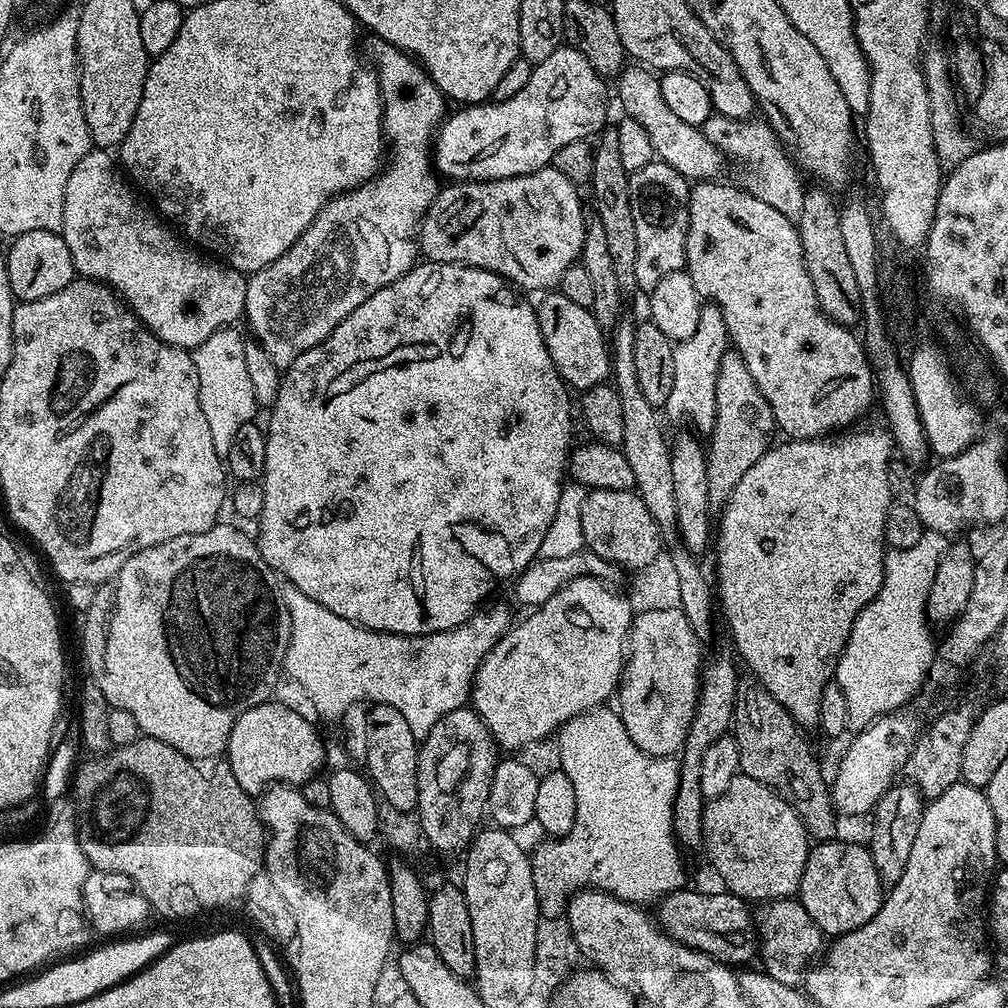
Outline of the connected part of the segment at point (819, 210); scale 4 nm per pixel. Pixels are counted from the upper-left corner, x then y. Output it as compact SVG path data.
M819 187L807 189L802 216L798 221L806 270L810 270L816 297L827 316L839 324L856 326L862 320L860 291L858 278L854 278L854 266L850 266L850 257L846 254L846 241L842 238L841 205L836 204L835 198L831 196L833 193L827 187Z

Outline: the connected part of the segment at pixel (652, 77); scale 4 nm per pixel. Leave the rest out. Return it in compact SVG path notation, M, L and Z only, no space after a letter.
M628 66L620 73L618 83L620 83L620 104L624 107L623 115L634 118L634 122L638 122L646 129L646 134L650 134L650 142L654 142L654 150L659 160L664 164L674 166L674 170L678 170L678 174L682 174L689 182L712 182L719 177L716 175L723 170L724 164L726 164L725 155L706 140L700 128L682 122L682 118L676 117L671 112L670 106L666 106L666 98L662 98L660 76L655 71L644 66Z

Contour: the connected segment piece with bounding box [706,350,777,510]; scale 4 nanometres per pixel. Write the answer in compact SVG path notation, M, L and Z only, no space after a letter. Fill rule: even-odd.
M730 350L722 358L716 387L716 422L710 433L711 444L707 447L706 478L710 482L710 506L723 509L730 494L762 454L773 447L772 432L777 431L776 420L770 410L770 402L758 388L758 382L736 351Z

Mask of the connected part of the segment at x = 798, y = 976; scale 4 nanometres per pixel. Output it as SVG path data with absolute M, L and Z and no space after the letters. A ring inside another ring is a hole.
M796 898L770 900L761 903L759 908L760 913L757 911L754 919L758 925L758 960L764 963L763 971L783 984L799 985L810 965L821 955L820 928Z

